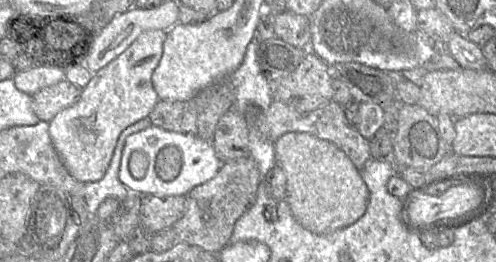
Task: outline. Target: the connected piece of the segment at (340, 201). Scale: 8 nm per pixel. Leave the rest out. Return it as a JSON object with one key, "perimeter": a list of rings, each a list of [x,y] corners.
{"perimeter":[[[288,132],[282,135],[280,138],[277,139],[276,143],[274,144],[275,148],[275,156],[276,162],[278,162],[286,175],[286,193],[285,199],[287,200],[292,215],[294,216],[295,220],[305,229],[309,230],[310,232],[317,234],[317,235],[326,235],[332,232],[335,232],[339,229],[345,228],[349,225],[355,223],[366,211],[368,200],[369,200],[369,190],[367,185],[365,184],[364,180],[362,179],[359,169],[355,167],[349,157],[335,144],[329,142],[327,140],[322,140],[317,138],[316,136],[306,133],[306,132]]]}

